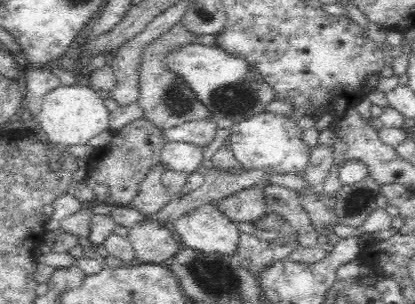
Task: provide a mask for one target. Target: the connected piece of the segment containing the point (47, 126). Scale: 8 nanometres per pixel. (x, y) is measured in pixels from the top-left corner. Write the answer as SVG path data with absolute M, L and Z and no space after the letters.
M87 84L61 86L46 95L41 112L34 118L52 143L62 144L67 148L89 145L90 139L110 130L110 112L104 106L103 100L100 93Z

